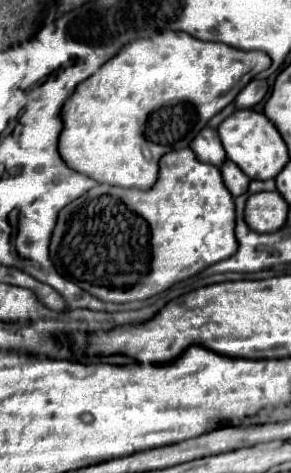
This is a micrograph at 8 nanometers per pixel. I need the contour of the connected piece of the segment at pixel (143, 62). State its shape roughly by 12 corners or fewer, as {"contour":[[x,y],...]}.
{"contour":[[184,31],[136,39],[64,103],[58,151],[150,189],[268,67]]}

